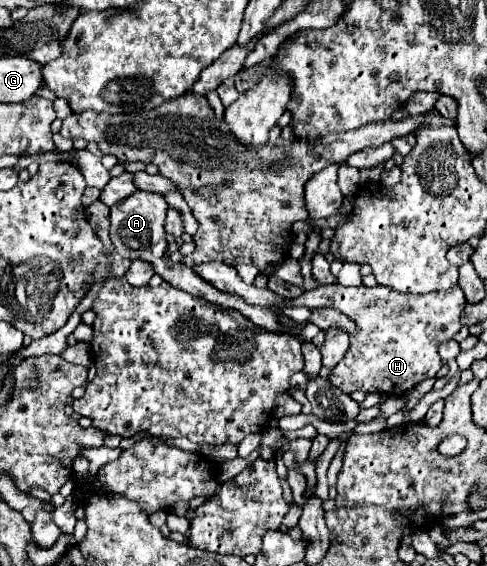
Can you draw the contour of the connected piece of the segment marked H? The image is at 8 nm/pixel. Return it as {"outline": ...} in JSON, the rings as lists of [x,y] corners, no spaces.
{"outline":[[[207,262],[193,268],[205,282],[213,284],[221,292],[229,292],[247,300],[247,304],[279,312],[283,306],[307,306],[307,308],[335,308],[347,314],[357,322],[359,332],[350,334],[350,346],[345,358],[331,370],[329,382],[341,388],[345,394],[353,390],[381,392],[389,396],[403,396],[419,382],[433,378],[443,362],[437,354],[437,346],[445,340],[451,340],[459,328],[459,316],[467,304],[461,286],[453,286],[447,292],[429,292],[429,294],[405,294],[389,286],[359,286],[347,288],[341,284],[317,286],[315,290],[303,292],[299,298],[285,300],[269,288],[257,288],[255,284],[245,284],[235,268],[221,262]]]}

